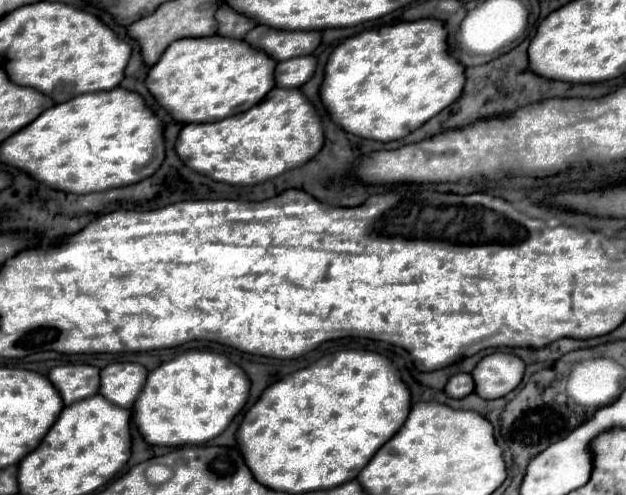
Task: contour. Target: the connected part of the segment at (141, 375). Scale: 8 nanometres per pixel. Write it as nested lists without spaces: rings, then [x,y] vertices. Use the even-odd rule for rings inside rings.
[[[132,361],[110,363],[102,369],[100,395],[104,395],[108,401],[116,405],[130,409],[138,399],[138,393],[142,391],[146,377],[148,377],[148,369],[140,363],[132,363]]]

